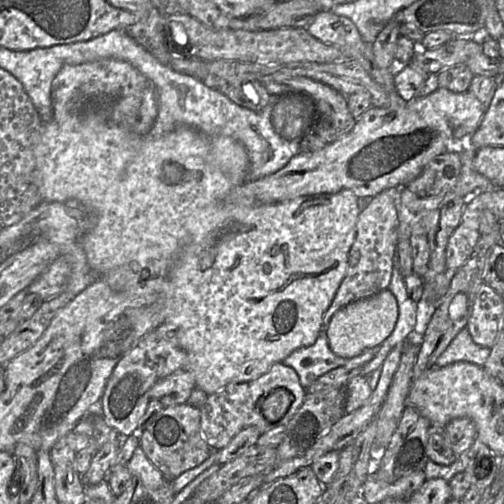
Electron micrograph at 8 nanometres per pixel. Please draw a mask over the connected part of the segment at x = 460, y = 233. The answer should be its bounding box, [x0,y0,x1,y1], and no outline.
[446,223,480,274]

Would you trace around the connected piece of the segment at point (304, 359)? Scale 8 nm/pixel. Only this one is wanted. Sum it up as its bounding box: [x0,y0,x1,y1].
[282,326,379,388]

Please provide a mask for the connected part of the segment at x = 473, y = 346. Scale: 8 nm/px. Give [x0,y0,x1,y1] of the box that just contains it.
[436,328,490,367]

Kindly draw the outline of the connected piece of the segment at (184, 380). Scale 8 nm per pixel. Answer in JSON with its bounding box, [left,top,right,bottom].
[149,369,195,407]

